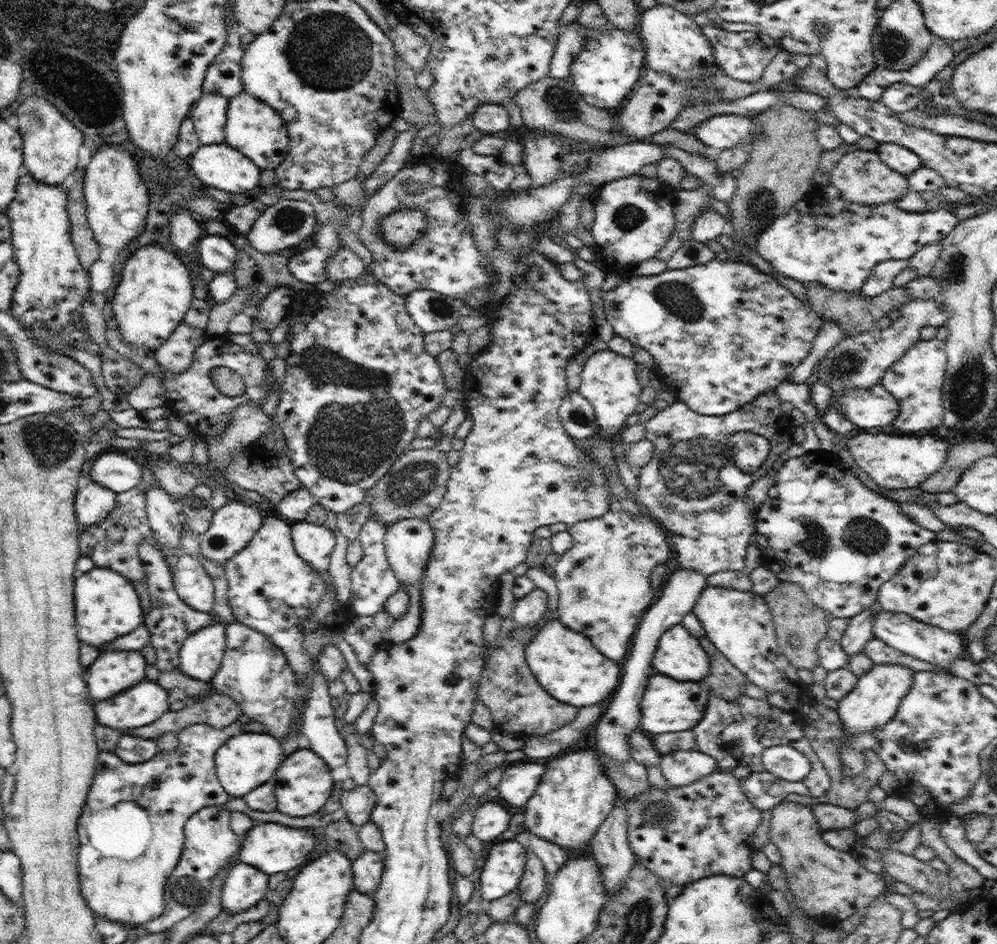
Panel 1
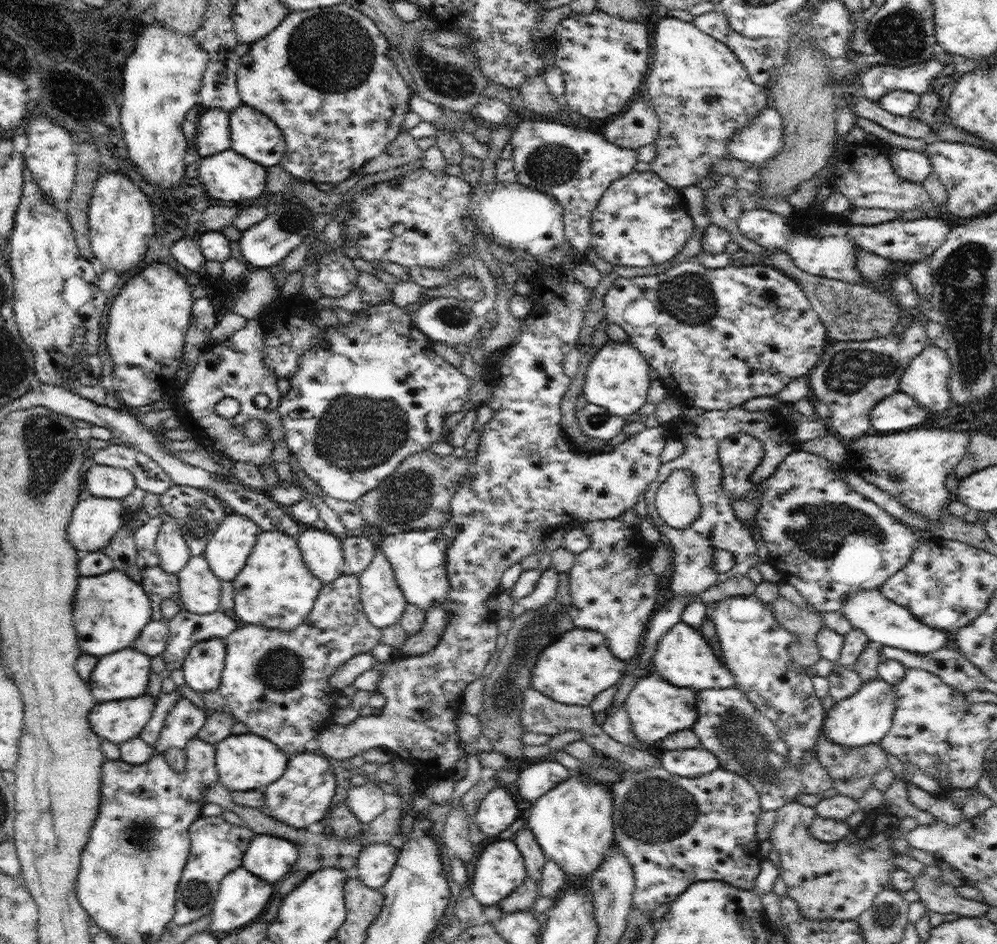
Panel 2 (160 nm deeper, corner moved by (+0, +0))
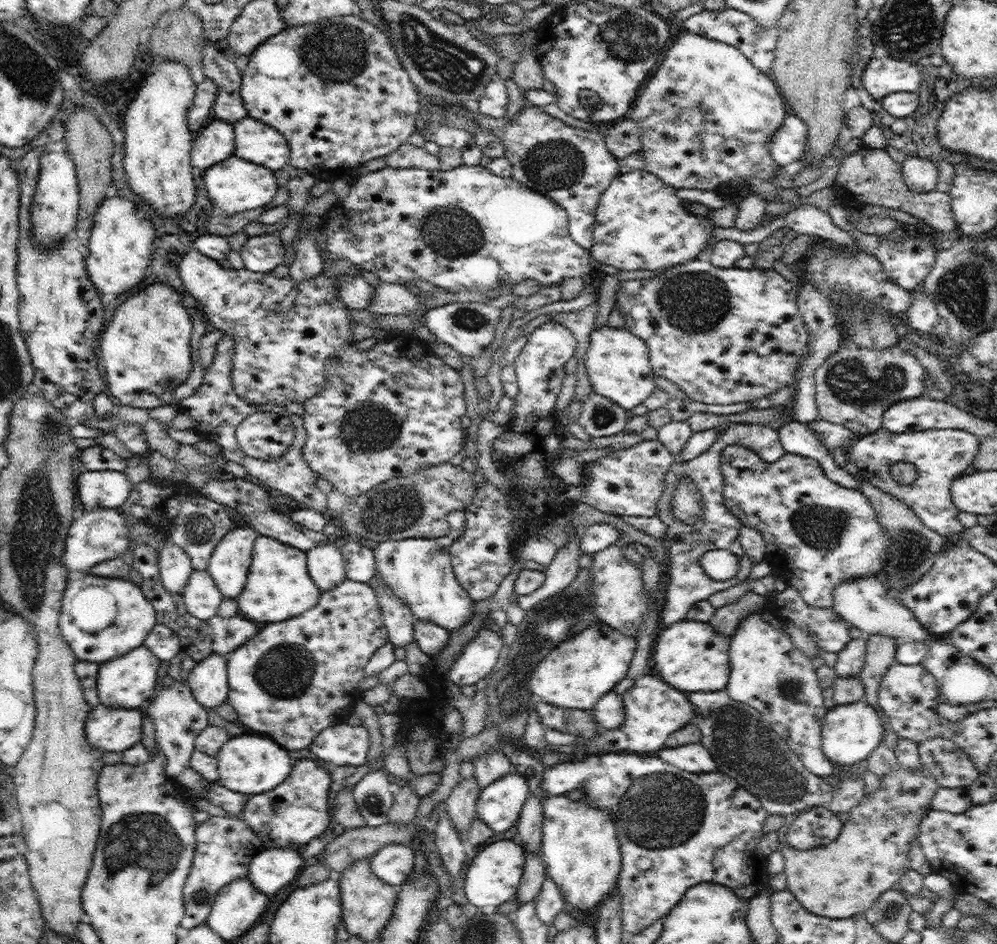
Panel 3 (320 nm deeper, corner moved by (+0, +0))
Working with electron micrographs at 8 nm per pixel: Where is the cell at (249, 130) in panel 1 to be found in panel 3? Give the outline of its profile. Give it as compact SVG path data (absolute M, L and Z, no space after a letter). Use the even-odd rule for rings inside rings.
M248 115L234 124L233 129L236 156L273 171L288 167L290 147L278 130Z

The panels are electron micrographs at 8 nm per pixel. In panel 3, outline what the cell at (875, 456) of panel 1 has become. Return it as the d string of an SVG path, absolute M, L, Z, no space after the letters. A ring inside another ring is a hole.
M879 429L859 435L847 450L848 460L856 464L860 474L882 492L903 500L928 527L950 536L962 532L965 527L958 521L959 510L951 499L950 487L964 470L973 464L978 454L980 438L970 432L957 429L927 429L920 432L892 433ZM896 462L910 462L916 467L918 477L909 485L900 485L892 479L890 467Z

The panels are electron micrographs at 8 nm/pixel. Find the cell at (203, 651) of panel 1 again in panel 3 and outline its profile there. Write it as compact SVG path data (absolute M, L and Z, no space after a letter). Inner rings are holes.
M211 654L201 660L187 676L195 699L206 708L216 708L227 702L227 656Z

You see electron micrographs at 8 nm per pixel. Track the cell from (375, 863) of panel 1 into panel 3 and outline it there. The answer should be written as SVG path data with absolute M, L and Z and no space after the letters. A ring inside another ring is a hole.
M392 843L380 847L370 860L373 873L393 887L405 882L414 871L413 846Z

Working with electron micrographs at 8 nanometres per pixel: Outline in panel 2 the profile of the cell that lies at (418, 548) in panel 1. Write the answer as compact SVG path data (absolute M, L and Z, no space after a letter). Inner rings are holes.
M438 529L406 530L385 535L380 545L381 551L391 564L394 577L410 604L425 610L440 607L448 598L449 583L446 576L449 540Z

